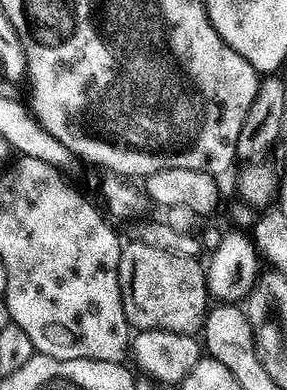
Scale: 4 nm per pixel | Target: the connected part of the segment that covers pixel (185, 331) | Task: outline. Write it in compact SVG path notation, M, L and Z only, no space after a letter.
M132 241L121 246L120 296L129 328L195 336L210 310L208 276L200 261L191 255L175 255L144 243Z

